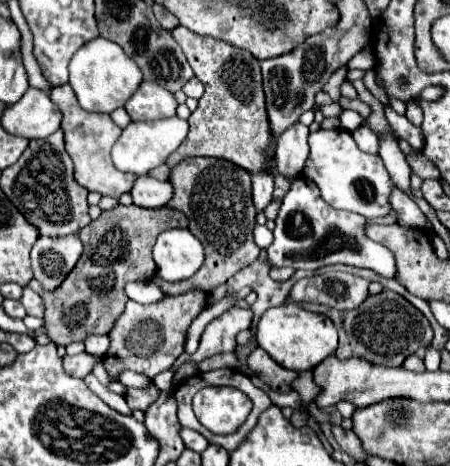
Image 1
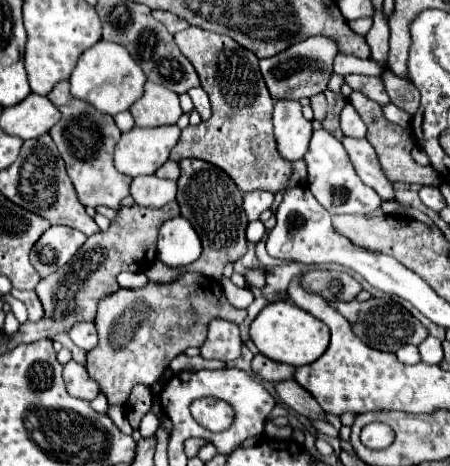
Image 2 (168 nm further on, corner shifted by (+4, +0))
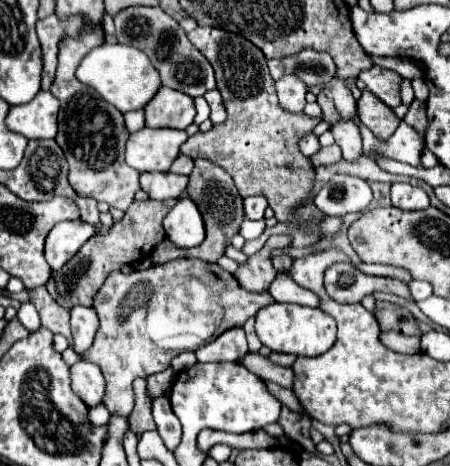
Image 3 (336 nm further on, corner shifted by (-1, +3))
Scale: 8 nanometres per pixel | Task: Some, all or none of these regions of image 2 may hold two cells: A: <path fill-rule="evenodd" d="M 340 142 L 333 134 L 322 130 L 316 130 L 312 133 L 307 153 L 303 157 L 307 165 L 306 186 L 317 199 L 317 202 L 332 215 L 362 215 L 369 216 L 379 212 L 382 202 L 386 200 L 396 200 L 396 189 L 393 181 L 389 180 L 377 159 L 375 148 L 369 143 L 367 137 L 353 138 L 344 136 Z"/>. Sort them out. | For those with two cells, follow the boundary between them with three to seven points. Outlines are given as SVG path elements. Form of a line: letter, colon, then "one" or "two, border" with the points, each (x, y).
A: two, border (342, 142), (342, 146), (347, 152), (357, 175), (384, 200)

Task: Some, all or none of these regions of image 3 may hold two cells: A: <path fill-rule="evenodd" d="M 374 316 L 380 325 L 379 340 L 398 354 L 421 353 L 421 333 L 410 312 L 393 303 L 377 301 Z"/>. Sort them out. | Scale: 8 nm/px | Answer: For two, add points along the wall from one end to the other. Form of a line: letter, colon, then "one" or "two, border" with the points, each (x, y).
A: two, border (381, 331), (383, 329), (393, 329), (405, 334), (420, 336)

